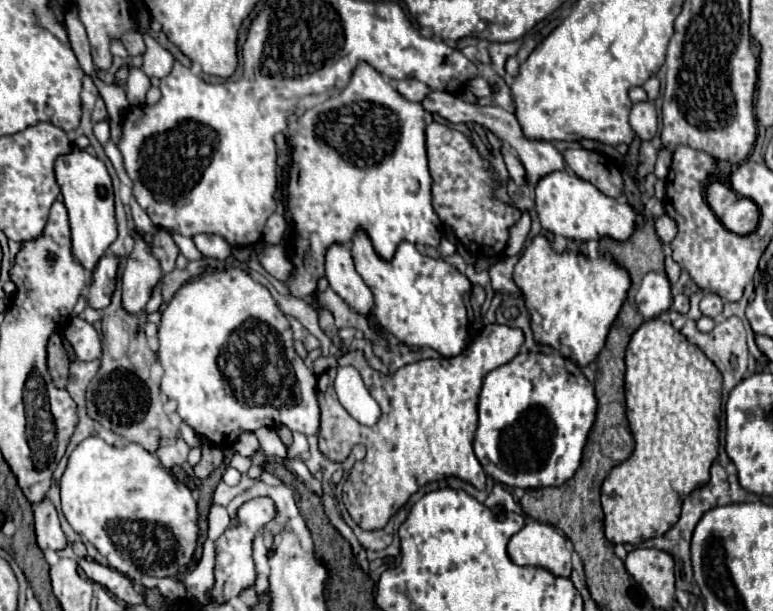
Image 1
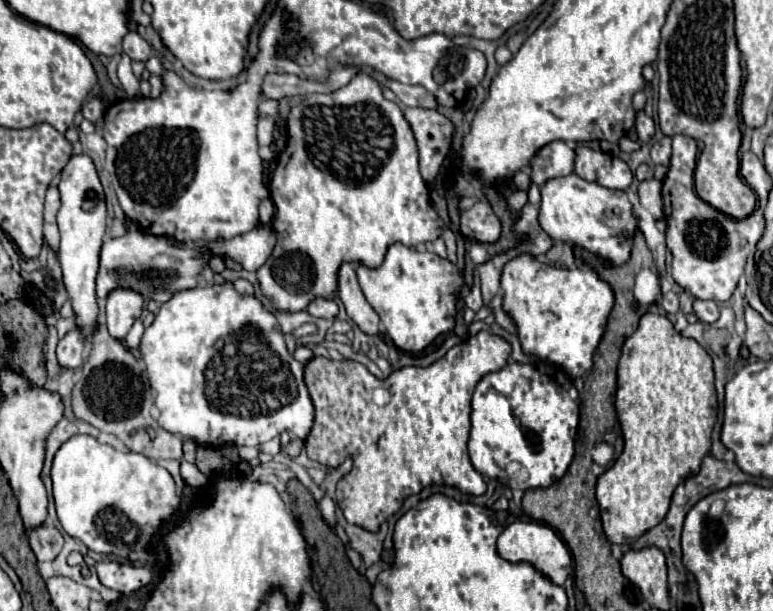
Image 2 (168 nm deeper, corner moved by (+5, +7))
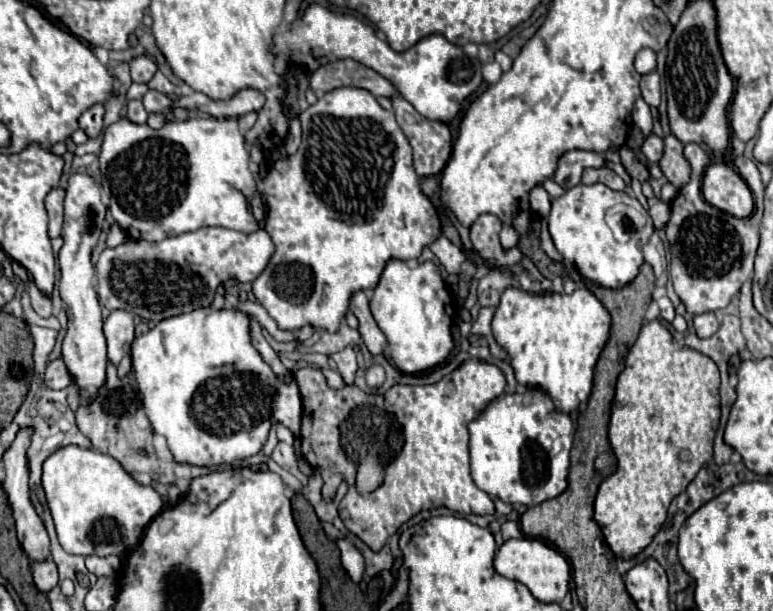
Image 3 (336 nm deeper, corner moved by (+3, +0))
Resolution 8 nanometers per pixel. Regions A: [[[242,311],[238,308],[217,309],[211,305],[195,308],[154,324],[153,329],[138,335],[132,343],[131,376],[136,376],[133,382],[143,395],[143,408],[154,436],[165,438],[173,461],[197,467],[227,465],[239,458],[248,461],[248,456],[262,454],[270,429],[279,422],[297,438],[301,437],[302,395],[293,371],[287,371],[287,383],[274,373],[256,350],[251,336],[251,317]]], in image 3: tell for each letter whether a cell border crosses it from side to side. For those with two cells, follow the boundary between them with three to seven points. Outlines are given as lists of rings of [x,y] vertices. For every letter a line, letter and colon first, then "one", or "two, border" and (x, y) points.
A: one

